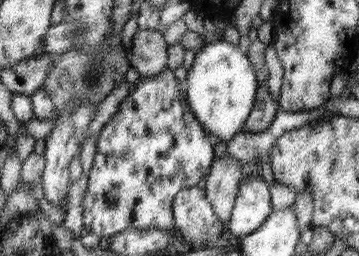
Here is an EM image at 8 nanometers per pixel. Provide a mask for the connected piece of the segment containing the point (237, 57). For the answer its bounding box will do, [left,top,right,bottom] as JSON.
[186,39,258,144]

